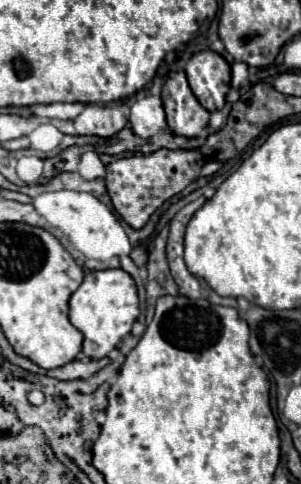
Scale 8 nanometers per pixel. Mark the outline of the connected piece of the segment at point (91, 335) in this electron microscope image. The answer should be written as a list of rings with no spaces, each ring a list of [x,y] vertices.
[[[105,269],[105,271],[87,271],[81,287],[71,295],[69,301],[69,321],[73,327],[77,327],[85,339],[83,339],[83,353],[91,359],[101,359],[107,357],[111,349],[119,345],[119,341],[131,333],[131,325],[139,317],[139,297],[137,297],[137,287],[131,275],[123,269]]]

